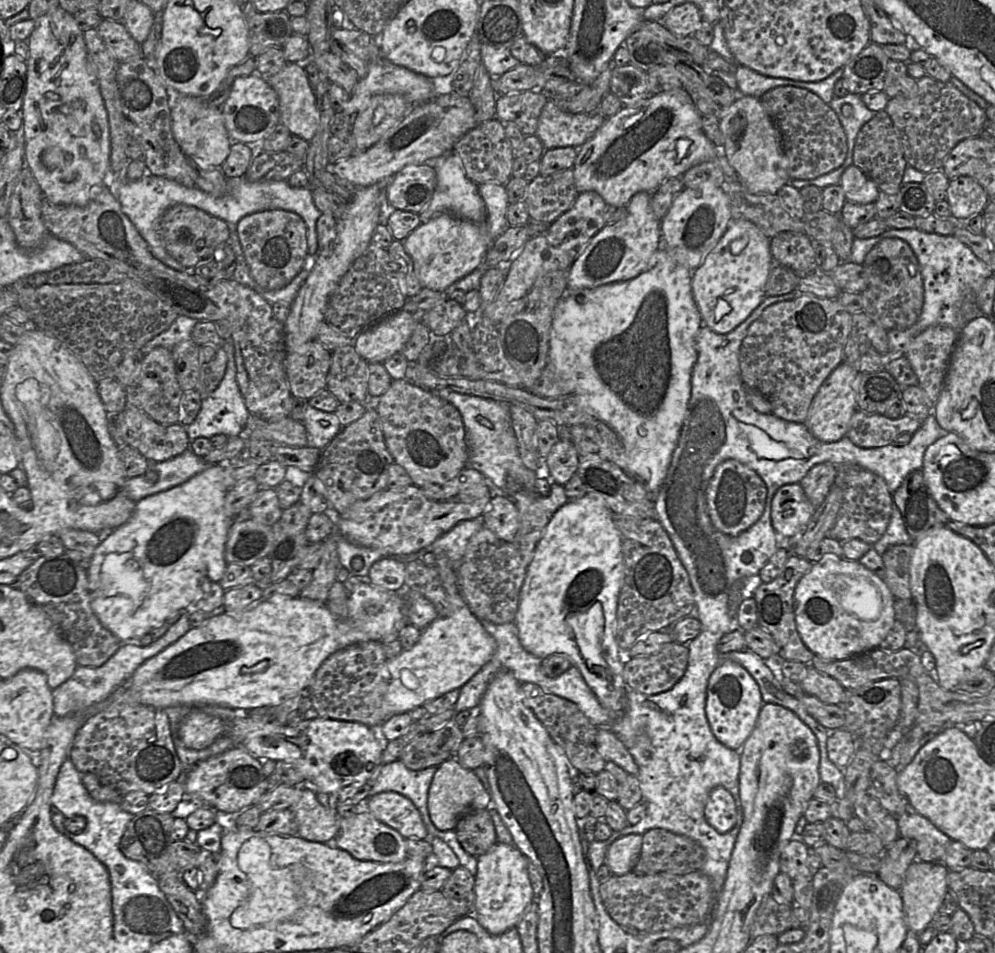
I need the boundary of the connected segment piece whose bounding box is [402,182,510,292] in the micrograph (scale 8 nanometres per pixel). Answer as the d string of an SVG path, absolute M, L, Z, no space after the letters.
M499 183L478 184L478 191L485 203L483 222L471 221L451 213L440 213L426 223L421 223L404 239L405 251L412 259L422 288L445 292L448 287L479 268L492 245L507 227L509 206L506 186Z

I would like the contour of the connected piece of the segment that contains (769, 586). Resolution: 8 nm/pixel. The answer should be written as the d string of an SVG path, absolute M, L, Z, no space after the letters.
M790 555L779 576L772 582L761 582L753 595L757 603L758 626L767 631L779 647L776 662L793 660L809 665L814 658L814 653L806 647L798 633L794 600L797 584L811 569L812 565L812 562L803 557Z

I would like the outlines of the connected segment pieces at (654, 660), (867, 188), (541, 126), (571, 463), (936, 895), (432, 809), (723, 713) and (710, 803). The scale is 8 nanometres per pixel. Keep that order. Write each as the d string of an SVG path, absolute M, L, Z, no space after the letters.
M672 642L657 653L631 658L624 665L628 689L656 695L672 689L684 676L689 658L687 645Z
M853 164L845 169L839 185L847 201L856 204L875 203L880 193L875 182Z
M548 100L538 119L535 135L545 149L572 146L579 148L602 126L606 118L600 112L569 113Z
M560 438L546 458L551 481L564 486L576 473L579 461L580 456L574 445Z
M916 860L909 866L900 889L909 930L921 933L939 913L939 907L949 890L948 872L941 862Z
M450 758L437 767L428 790L427 808L429 817L438 830L455 830L460 817L468 810L489 810L490 806L490 793L473 770L462 766L456 758Z
M725 659L711 674L705 713L713 735L724 746L740 753L756 726L763 704L758 683L741 665Z
M721 786L713 788L705 805L704 816L717 832L724 834L732 830L737 822L737 811L731 793Z

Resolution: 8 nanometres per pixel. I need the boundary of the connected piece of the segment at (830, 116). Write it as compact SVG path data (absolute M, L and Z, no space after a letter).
M778 86L760 97L766 112L779 129L791 180L813 180L839 168L847 154L847 137L832 108L812 91Z

